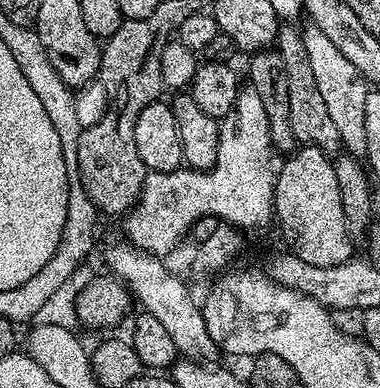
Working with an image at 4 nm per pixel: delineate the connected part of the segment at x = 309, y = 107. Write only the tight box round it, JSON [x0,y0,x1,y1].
[278,26,341,154]

